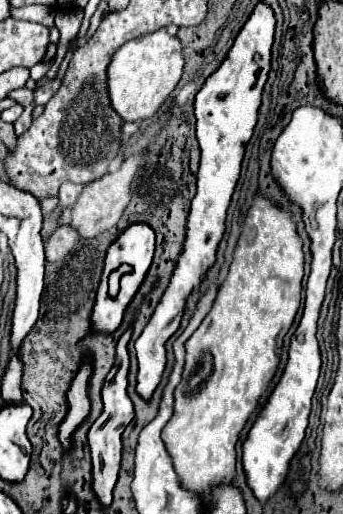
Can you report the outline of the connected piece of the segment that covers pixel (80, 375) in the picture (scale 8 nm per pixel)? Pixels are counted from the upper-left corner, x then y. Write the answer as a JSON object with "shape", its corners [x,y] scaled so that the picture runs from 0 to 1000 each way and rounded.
{"shape":[[[248,700],[242,712],[230,716],[201,763],[195,763],[195,782],[201,782],[201,805],[195,813],[178,821],[172,829],[172,852],[190,875],[201,875],[207,864],[207,844],[219,840],[219,833],[254,813],[259,805],[259,774],[254,774],[254,747],[259,747],[259,732],[265,732],[265,712]]]}

